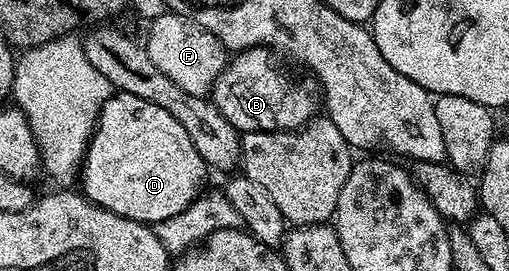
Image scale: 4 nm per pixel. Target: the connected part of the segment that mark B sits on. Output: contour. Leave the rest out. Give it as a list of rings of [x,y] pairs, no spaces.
[[[244,48],[242,52],[236,53],[226,63],[225,68],[219,74],[219,78],[213,84],[211,99],[214,106],[235,126],[238,132],[296,132],[298,128],[305,127],[310,120],[314,119],[316,108],[319,108],[319,88],[312,79],[296,80],[288,76],[280,68],[278,57],[270,52],[268,48]]]

